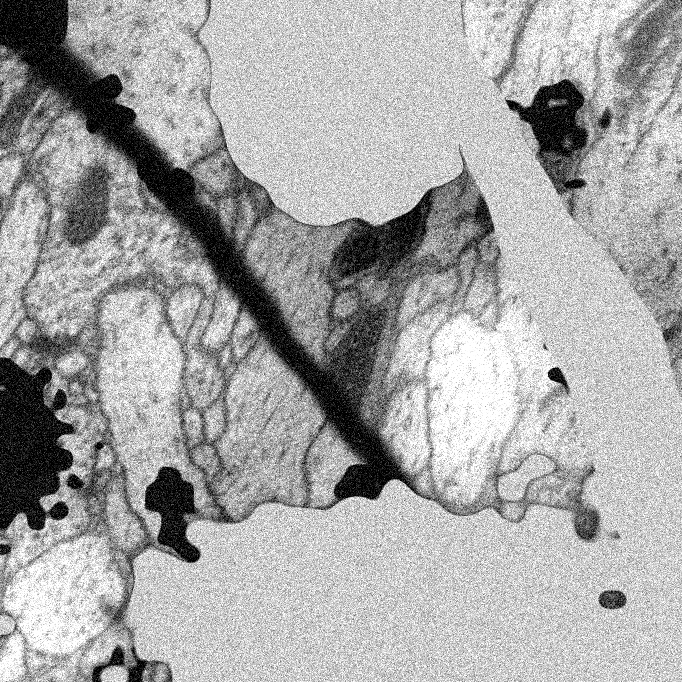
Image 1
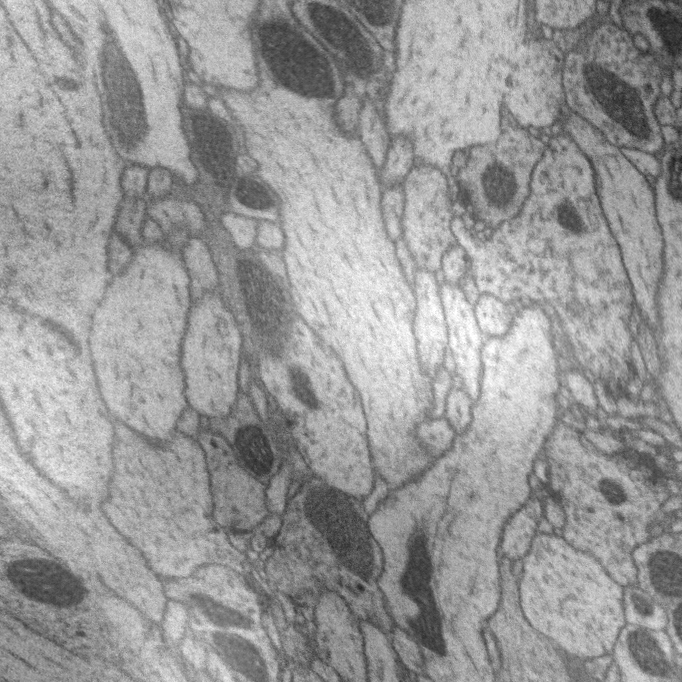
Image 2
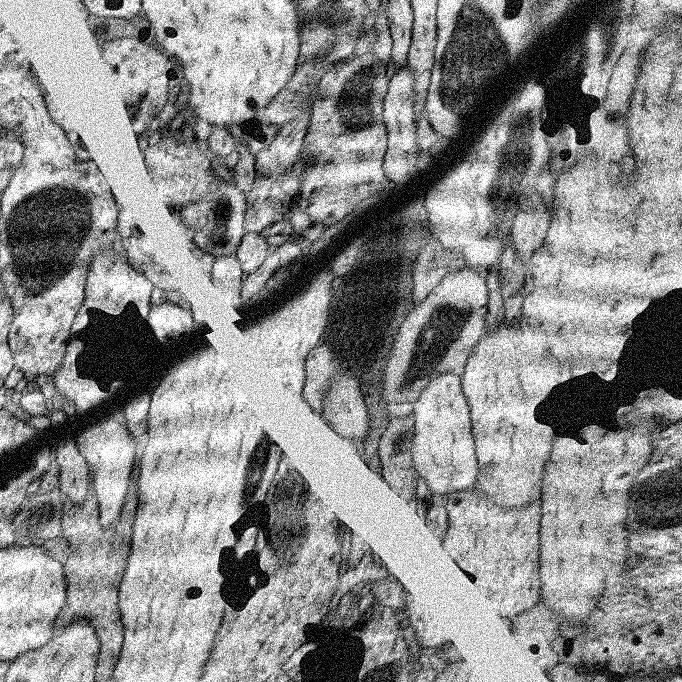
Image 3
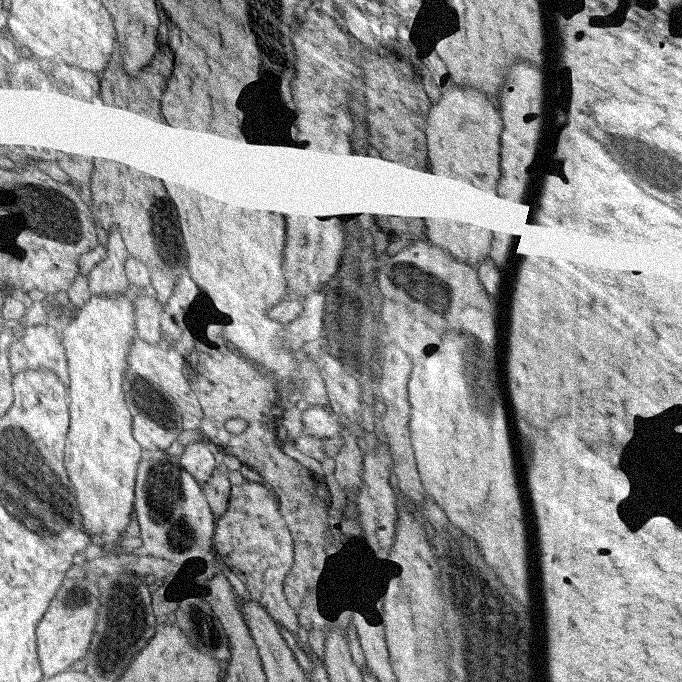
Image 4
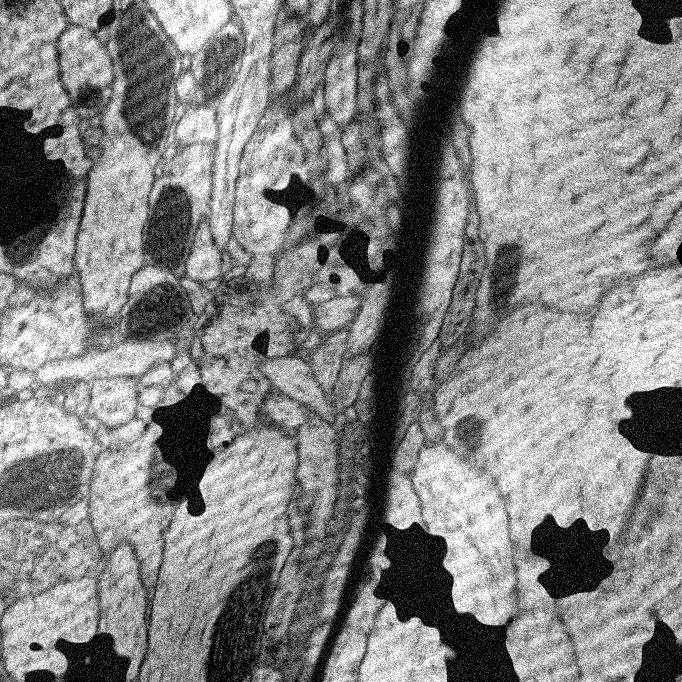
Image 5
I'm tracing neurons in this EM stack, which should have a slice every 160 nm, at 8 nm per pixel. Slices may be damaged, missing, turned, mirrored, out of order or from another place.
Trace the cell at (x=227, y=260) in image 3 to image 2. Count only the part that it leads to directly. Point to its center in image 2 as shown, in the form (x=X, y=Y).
(x=466, y=337)

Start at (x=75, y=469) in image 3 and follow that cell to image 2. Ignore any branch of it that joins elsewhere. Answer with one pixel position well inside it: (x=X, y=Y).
(x=517, y=545)

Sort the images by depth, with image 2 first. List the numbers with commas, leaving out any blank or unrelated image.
2, 1, 3, 4, 5

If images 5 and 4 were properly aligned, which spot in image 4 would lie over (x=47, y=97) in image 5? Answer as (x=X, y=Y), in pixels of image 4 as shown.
(x=13, y=604)

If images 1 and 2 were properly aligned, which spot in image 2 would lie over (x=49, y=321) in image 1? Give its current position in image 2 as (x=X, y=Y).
(x=623, y=343)

